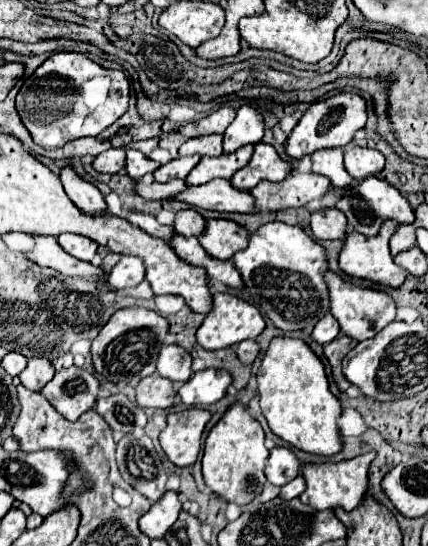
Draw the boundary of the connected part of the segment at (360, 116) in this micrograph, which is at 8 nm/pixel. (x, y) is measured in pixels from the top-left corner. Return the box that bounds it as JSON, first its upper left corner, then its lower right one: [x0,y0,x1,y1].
[286,91,368,159]

